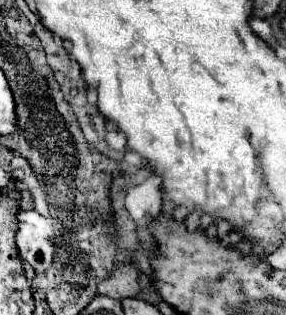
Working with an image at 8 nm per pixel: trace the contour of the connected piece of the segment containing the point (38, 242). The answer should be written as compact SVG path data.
M37 211L17 213L17 249L19 255L33 265L35 271L45 271L55 255L55 229Z

